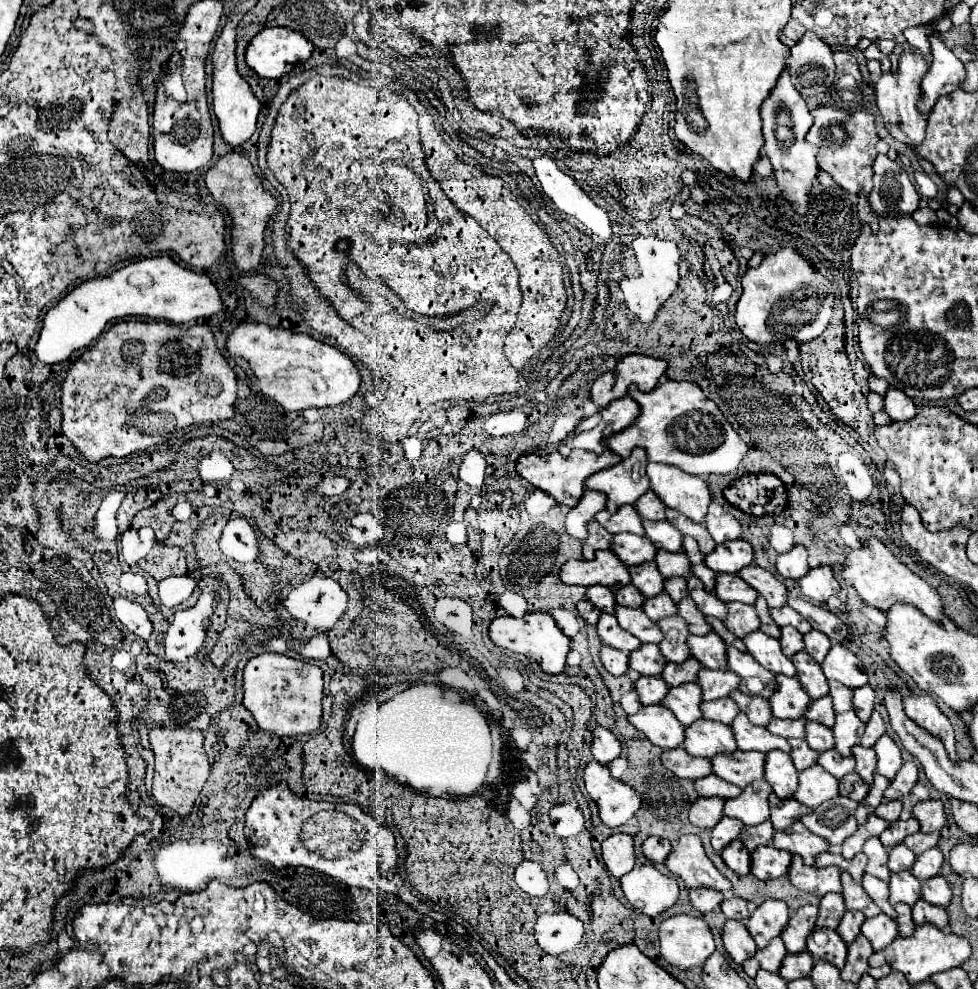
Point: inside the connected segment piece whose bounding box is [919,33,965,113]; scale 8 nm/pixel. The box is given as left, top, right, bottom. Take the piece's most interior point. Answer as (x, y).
(946, 74)

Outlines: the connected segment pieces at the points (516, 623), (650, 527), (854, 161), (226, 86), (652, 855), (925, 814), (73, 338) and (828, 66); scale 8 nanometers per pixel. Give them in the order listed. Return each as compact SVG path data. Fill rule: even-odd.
M525 613L523 617L497 617L493 619L493 623L489 625L489 639L497 645L503 647L507 651L513 653L521 653L527 659L539 663L539 667L547 673L547 675L557 675L565 669L565 661L567 661L567 653L569 653L569 643L571 639L557 627L555 619L549 613Z
M643 521L645 535L651 543L657 545L657 549L665 551L681 551L683 535L669 523L669 521Z
M819 105L811 113L815 117L815 129L819 129L819 133L829 137L829 139L823 139L823 145L819 147L819 153L817 153L819 167L825 173L829 173L835 179L835 183L841 185L847 193L857 195L859 191L863 191L865 194L870 194L873 189L873 161L877 157L875 143L879 141L879 135L875 129L875 117L867 111L849 113L843 109L833 109L829 105L827 107Z
M229 21L223 27L223 31L221 31L221 35L215 43L215 51L213 51L213 89L211 91L213 91L213 113L217 117L223 141L231 147L239 147L245 141L249 141L249 137L253 135L253 131L257 127L257 115L259 115L261 103L251 93L251 87L247 85L247 81L237 73L233 21Z
M649 837L643 841L643 855L653 861L653 863L663 863L671 851L671 843L667 839L659 839L659 837Z
M927 799L921 801L913 807L913 817L919 821L921 825L921 833L931 833L931 831L939 831L945 825L945 811L943 811L943 803L935 801L935 799Z
M167 255L141 259L107 277L83 281L53 305L43 319L35 357L45 365L61 363L73 351L91 345L111 319L151 317L171 323L189 323L209 319L217 311L221 311L221 297L207 275L185 269Z
M807 31L805 37L791 47L789 71L795 89L803 97L827 93L835 81L831 47L823 43L815 33Z

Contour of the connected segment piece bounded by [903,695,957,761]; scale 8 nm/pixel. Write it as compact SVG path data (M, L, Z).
M909 695L909 697L905 697L903 699L903 711L913 723L923 727L927 733L937 737L939 741L943 741L943 747L945 747L947 755L951 757L951 761L957 761L953 727L949 723L949 719L939 711L939 707L935 705L931 695Z

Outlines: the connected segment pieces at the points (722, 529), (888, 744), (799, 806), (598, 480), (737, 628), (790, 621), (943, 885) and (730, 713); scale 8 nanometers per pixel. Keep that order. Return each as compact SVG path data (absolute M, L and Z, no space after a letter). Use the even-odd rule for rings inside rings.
M721 513L721 515L707 515L705 517L705 527L709 535L713 537L715 543L725 543L731 539L741 539L741 525L731 513Z
M883 735L877 743L875 743L875 751L877 751L877 773L885 775L887 779L895 777L895 773L901 769L903 759L901 759L901 751L895 745L895 741L889 735Z
M773 793L769 795L769 805L771 805L771 823L775 827L775 831L783 831L787 827L791 827L801 815L811 813L811 809L799 801L795 801L793 797L775 797Z
M635 447L627 459L621 459L615 467L603 469L591 477L587 477L585 489L601 491L607 495L607 511L615 513L625 503L635 503L647 489L649 489L649 477L645 475L643 467L647 463L645 449ZM639 469L641 479L633 481L631 473Z
M727 603L729 615L723 619L725 627L729 627L729 631L735 637L745 637L747 633L753 633L759 629L759 617L755 615L753 605L745 605L745 603Z
M789 605L779 607L779 609L769 609L769 613L771 613L771 619L773 619L779 627L791 625L791 627L795 627L799 633L803 633L803 635L811 631L811 625L805 621L805 617L801 617L799 613L795 613Z
M941 875L935 879L931 877L921 883L921 897L931 905L945 907L951 901L951 887Z
M723 697L715 701L703 701L701 713L705 719L713 719L713 721L731 725L731 721L735 719L735 713L739 713L739 707L735 705L735 701L731 701L731 697Z

